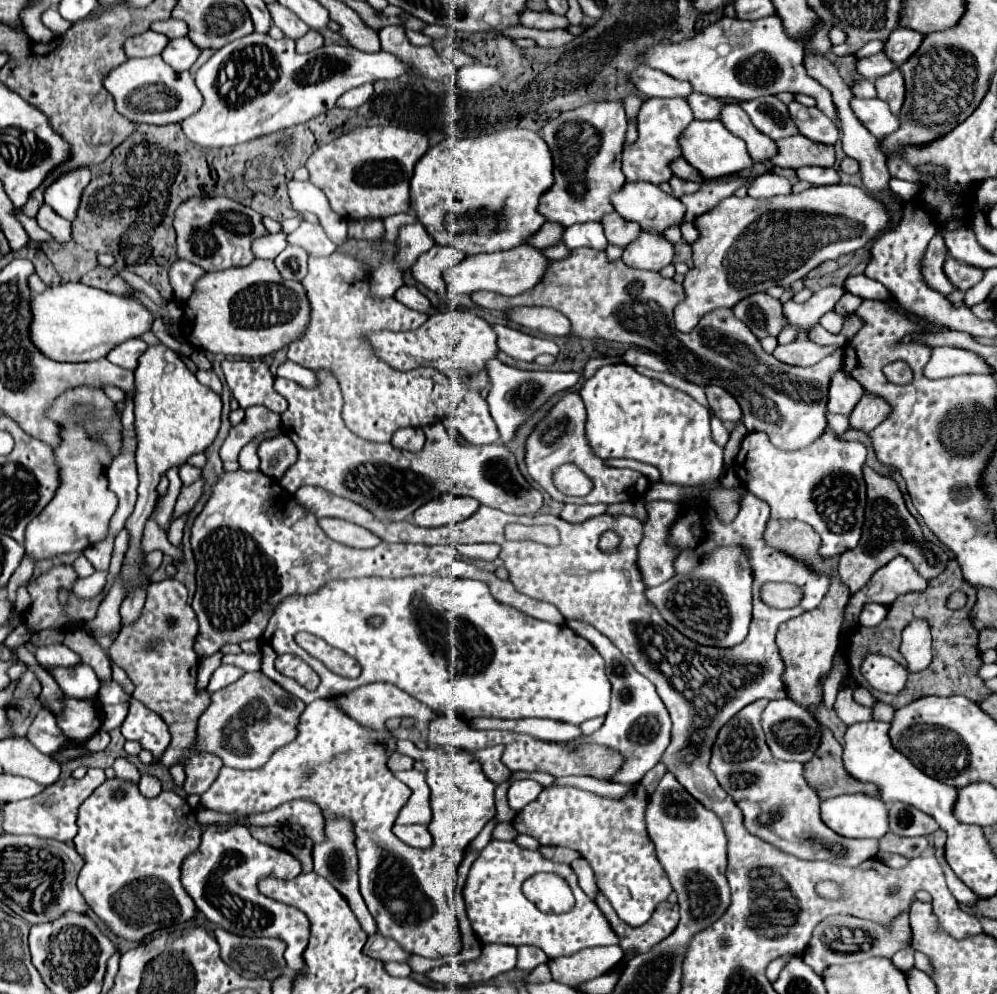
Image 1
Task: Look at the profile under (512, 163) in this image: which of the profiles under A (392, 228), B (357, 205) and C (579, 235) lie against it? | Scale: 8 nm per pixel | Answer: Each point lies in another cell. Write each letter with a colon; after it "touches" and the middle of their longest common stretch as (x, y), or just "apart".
A: touches (414, 215)
B: touches (410, 180)
C: apart

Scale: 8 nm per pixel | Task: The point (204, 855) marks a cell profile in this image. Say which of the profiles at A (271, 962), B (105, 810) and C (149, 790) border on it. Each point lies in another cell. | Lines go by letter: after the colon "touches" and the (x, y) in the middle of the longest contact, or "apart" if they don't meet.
A: touches (262, 937)
B: touches (181, 869)
C: apart

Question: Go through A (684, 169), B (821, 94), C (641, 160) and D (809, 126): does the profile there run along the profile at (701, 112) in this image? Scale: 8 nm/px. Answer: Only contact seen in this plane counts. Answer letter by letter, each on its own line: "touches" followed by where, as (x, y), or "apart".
A: apart
B: touches (710, 95)
C: touches (690, 108)
D: apart

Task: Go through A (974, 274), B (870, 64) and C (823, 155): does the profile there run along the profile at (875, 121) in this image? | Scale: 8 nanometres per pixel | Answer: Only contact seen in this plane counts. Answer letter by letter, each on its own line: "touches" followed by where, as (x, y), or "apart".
A: apart
B: apart
C: apart

